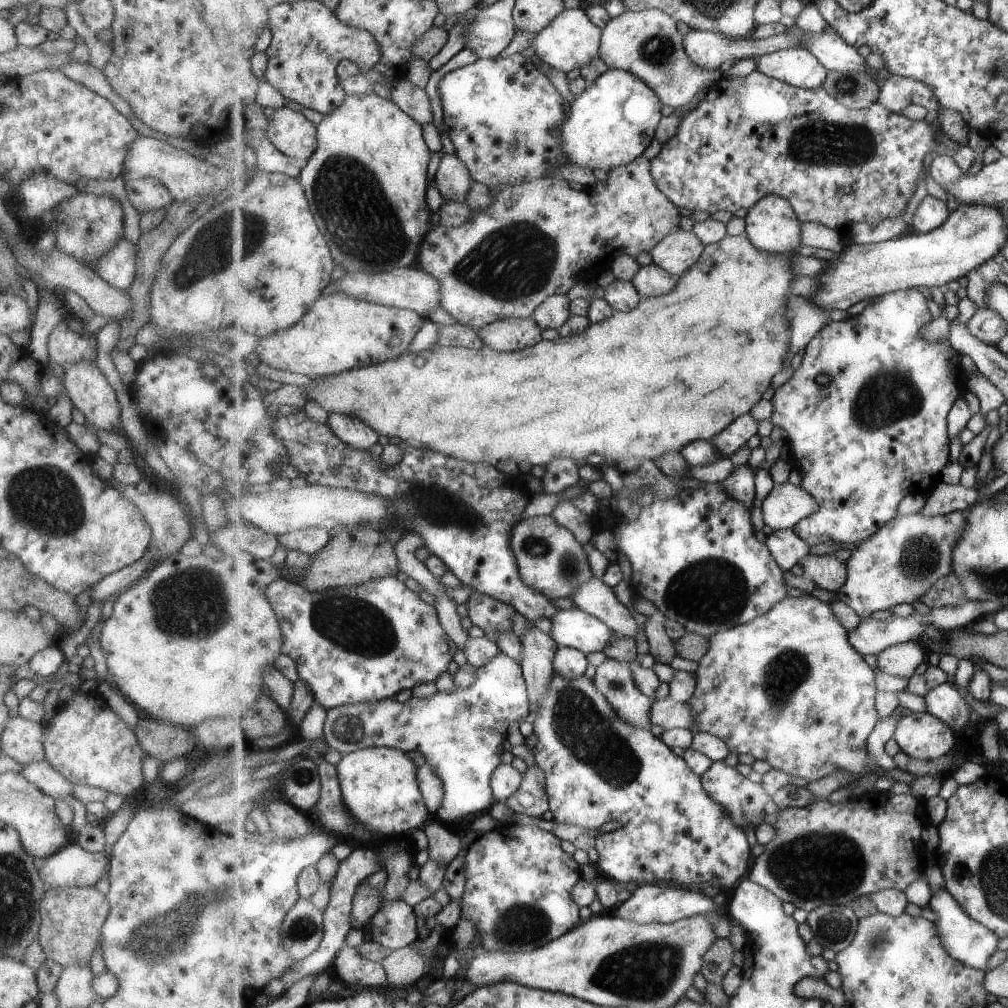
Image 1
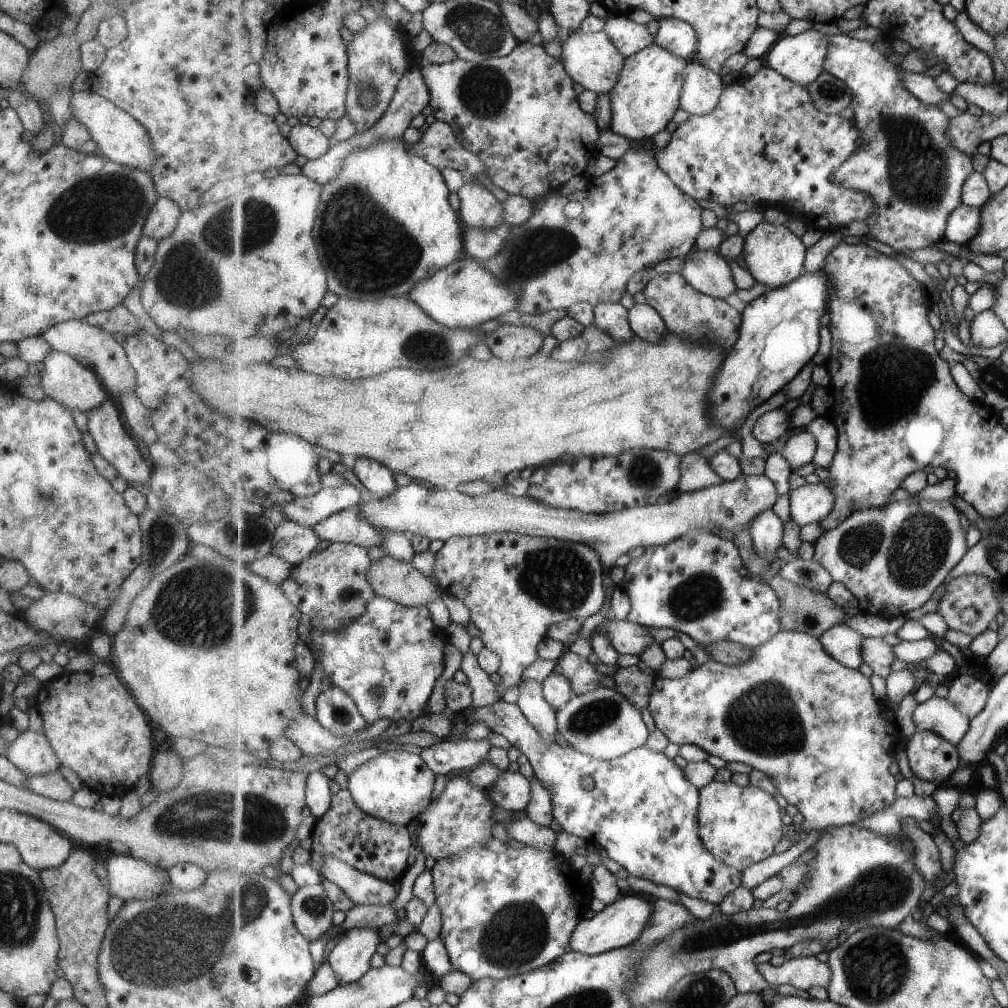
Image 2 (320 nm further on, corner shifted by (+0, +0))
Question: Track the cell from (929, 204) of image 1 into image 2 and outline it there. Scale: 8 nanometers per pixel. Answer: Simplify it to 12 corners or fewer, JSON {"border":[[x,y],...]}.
{"border":[[961,203],[946,240],[968,245],[982,229],[982,208]]}

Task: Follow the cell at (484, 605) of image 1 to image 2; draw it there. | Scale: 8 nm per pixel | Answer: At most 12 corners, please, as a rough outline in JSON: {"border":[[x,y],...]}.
{"border":[[455,535],[434,577],[500,656],[498,700],[553,625],[607,598],[585,543]]}

